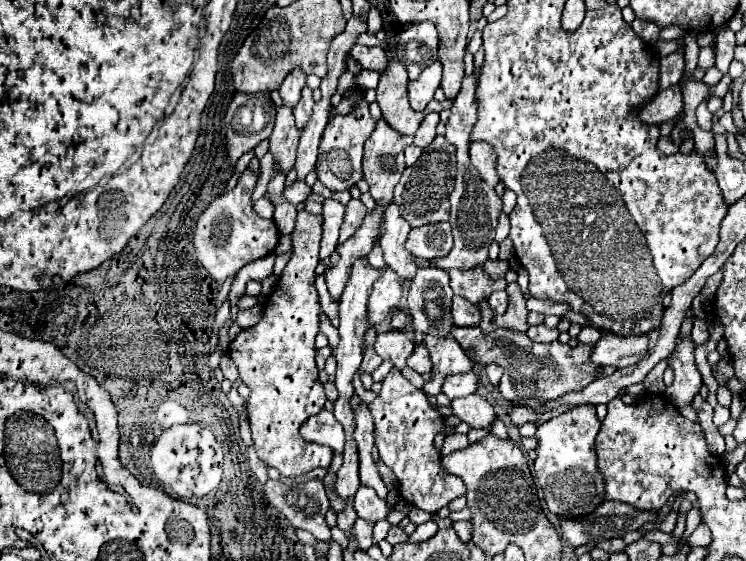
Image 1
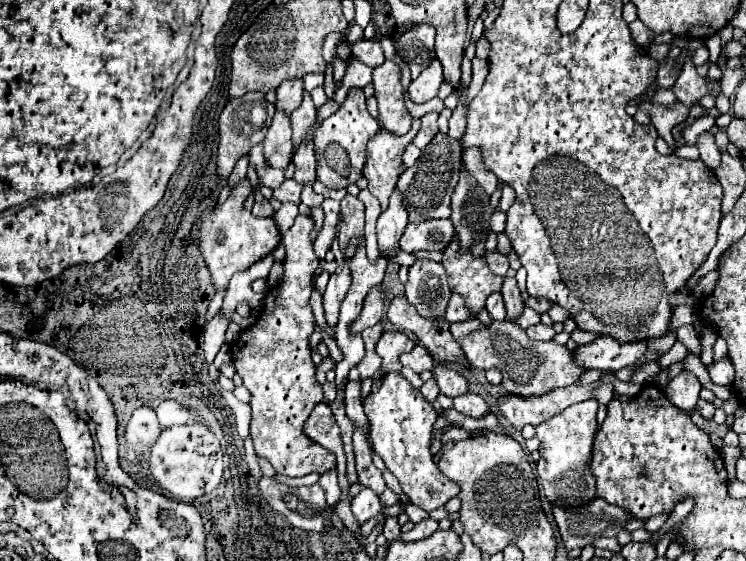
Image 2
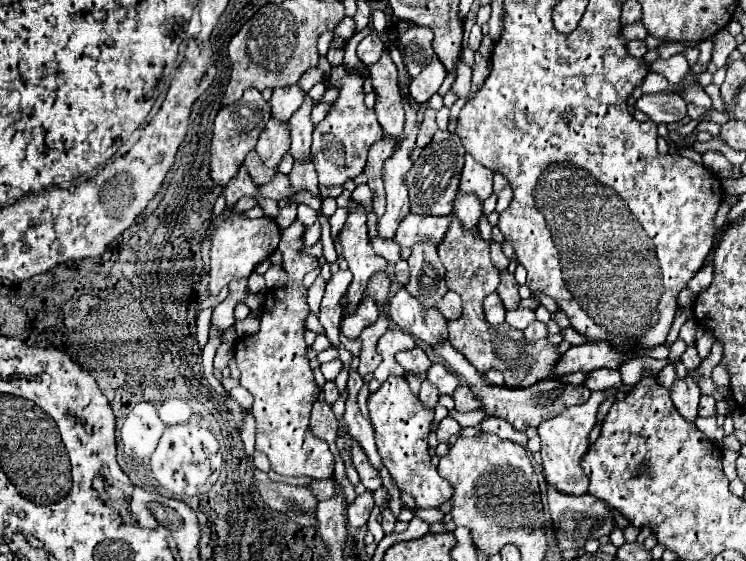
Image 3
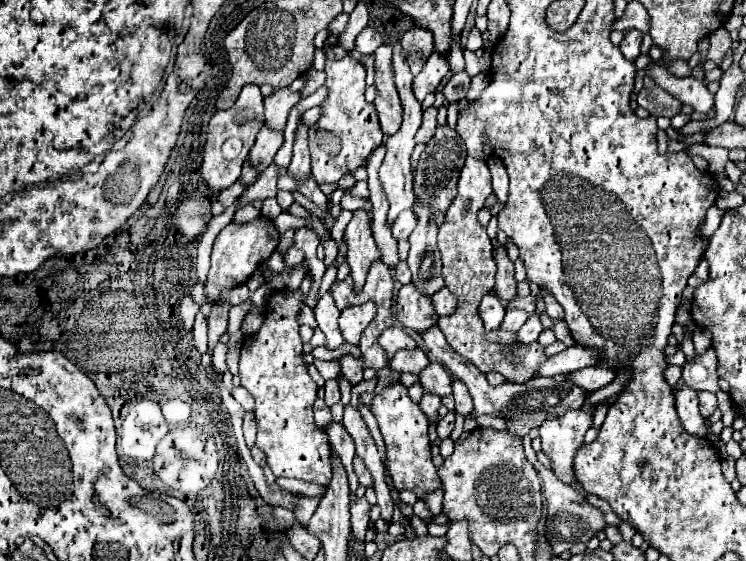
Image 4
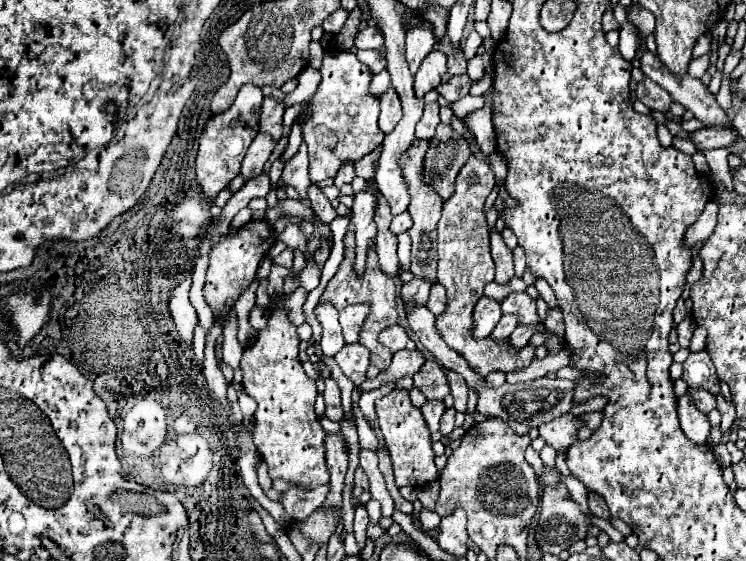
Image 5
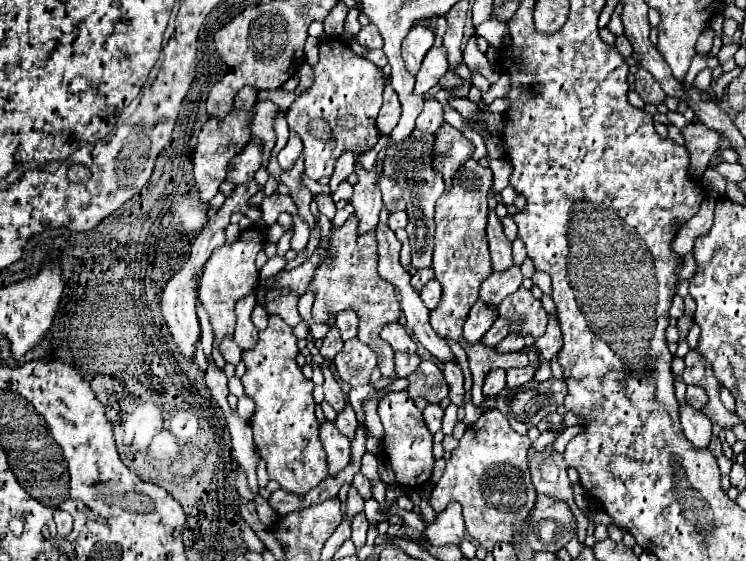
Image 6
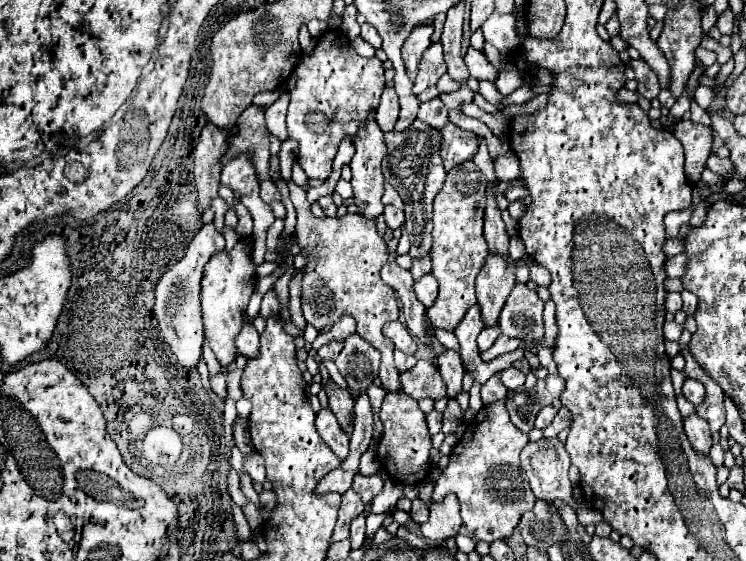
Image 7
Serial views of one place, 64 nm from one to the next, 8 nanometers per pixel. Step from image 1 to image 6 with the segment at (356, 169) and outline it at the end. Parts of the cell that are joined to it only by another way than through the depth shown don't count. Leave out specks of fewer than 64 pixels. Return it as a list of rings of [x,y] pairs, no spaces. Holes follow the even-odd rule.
[[[338,36],[320,44],[320,58],[312,66],[312,86],[302,90],[298,98],[286,110],[290,130],[294,130],[304,144],[304,172],[312,180],[332,176],[334,162],[344,150],[364,152],[370,150],[380,132],[376,128],[376,116],[382,104],[382,90],[386,86],[382,68],[374,62],[354,54],[346,42]]]

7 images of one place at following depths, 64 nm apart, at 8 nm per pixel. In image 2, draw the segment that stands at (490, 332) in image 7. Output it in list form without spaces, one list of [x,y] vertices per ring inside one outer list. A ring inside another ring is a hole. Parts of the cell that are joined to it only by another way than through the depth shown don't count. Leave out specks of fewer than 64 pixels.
[[[524,308],[522,316],[518,316],[514,322],[516,322],[522,330],[526,330],[528,326],[532,326],[532,324],[538,324],[538,322],[540,322],[540,314],[538,314],[538,312],[534,312],[532,308]]]

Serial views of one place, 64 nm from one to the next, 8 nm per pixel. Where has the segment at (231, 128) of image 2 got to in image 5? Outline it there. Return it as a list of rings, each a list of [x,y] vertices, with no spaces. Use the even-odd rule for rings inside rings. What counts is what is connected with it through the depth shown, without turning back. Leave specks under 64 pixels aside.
[[[244,84],[234,100],[234,104],[222,112],[214,114],[208,124],[202,130],[198,156],[196,156],[196,180],[202,186],[202,192],[206,198],[214,198],[220,190],[228,186],[232,178],[240,172],[240,162],[252,142],[252,138],[258,132],[258,118],[260,118],[260,104],[262,104],[262,92],[254,84]]]

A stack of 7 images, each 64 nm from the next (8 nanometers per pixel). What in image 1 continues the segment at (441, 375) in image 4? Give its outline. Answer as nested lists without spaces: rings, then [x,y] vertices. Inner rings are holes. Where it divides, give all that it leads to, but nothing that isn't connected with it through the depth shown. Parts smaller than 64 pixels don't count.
[[[468,372],[468,374],[452,374],[452,376],[446,376],[444,378],[444,384],[442,384],[442,392],[454,400],[458,396],[468,396],[476,390],[478,386],[478,378],[474,376],[474,372]]]

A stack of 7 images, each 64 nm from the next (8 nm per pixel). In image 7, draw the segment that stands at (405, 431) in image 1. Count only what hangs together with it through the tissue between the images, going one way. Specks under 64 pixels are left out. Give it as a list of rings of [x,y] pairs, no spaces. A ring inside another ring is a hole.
[[[388,392],[382,410],[380,420],[384,424],[384,432],[376,446],[376,456],[382,464],[382,468],[402,484],[418,484],[428,476],[430,462],[428,454],[432,448],[428,426],[424,424],[424,412],[420,410],[418,402],[410,396],[404,396],[404,392]]]

